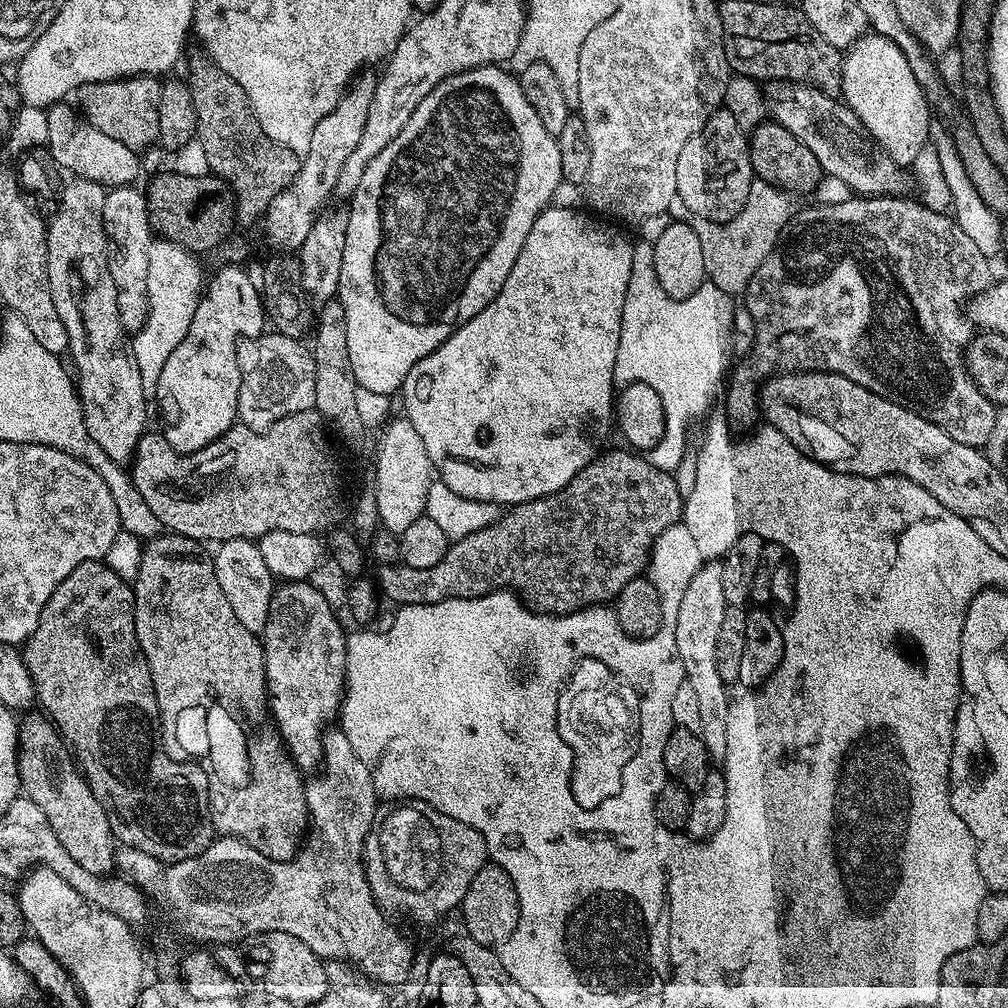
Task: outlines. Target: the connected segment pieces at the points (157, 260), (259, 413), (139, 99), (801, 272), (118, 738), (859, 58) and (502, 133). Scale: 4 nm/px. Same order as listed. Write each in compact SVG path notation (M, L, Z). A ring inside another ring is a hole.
M163 238L153 239L150 246L150 270L146 270L146 290L148 291L148 317L140 332L131 337L134 362L138 362L138 374L142 378L144 395L155 397L158 377L166 358L174 354L178 342L186 338L194 310L198 310L200 296L188 296L188 268L196 264L197 257L186 251L181 244Z
M275 330L241 339L236 346L240 389L236 415L239 423L262 432L290 414L316 407L314 358L303 339L295 340Z
M126 76L122 80L84 84L76 89L74 100L81 116L115 141L139 153L158 140L160 86L161 81L154 76Z
M899 195L850 196L841 203L819 206L820 208L812 208L800 214L798 212L789 219L780 239L776 242L776 247L762 262L762 266L758 266L742 296L745 300L743 303L756 327L756 341L753 342L748 355L739 361L740 365L737 368L735 365L731 369L726 380L726 391L722 396L722 402L724 398L722 412L733 425L752 424L756 416L758 420L758 386L763 385L764 381L772 379L773 376L785 372L833 372L842 374L842 378L850 378L850 382L858 382L858 386L866 386L866 390L890 402L906 406L906 410L934 422L934 426L942 426L942 430L946 430L950 438L966 442L966 446L983 449L984 443L995 437L997 405L992 404L990 398L982 394L982 390L978 390L978 386L970 378L966 363L968 345L971 344L974 335L974 325L966 315L966 305L972 297L977 296L979 292L985 292L993 283L992 264L982 251L978 250L977 243L963 232L951 215L936 212L917 199L904 198L906 197Z
M104 560L82 562L82 566L70 570L70 574L66 574L66 578L62 578L62 582L56 587L54 594L50 594L50 602L46 602L38 626L30 639L24 641L22 651L32 680L36 683L36 700L39 703L44 703L45 710L43 709L43 711L50 717L51 723L55 724L62 733L63 739L70 745L71 751L72 748L76 751L74 759L82 769L85 780L88 781L88 787L92 789L92 793L98 797L106 810L113 837L120 844L134 846L134 850L146 850L146 854L158 858L161 862L175 862L194 858L212 845L214 829L208 809L208 773L201 765L200 768L196 765L199 763L189 762L187 759L184 759L185 761L171 760L167 750L164 749L165 741L162 739L158 698L154 690L150 666L146 662L146 654L138 642L138 634L134 626L135 609L136 593L129 581L114 574L114 570L110 570L110 566Z
M867 33L847 51L843 59L843 86L841 97L853 113L863 122L868 133L876 140L890 159L903 168L911 167L921 150L929 145L930 118L932 111L922 94L921 86L914 77L910 62L902 50L888 38L876 33Z
M487 64L481 68L471 68L434 86L434 90L418 102L418 110L410 114L410 122L402 126L398 138L394 138L394 142L390 142L390 146L383 148L370 166L366 166L366 174L362 174L356 191L350 197L352 208L347 209L346 250L342 250L338 298L342 302L342 310L346 310L346 343L357 385L389 397L394 392L399 393L406 382L406 374L414 370L418 361L442 346L442 342L449 340L463 324L470 322L474 314L486 310L506 283L510 269L526 243L526 234L530 234L530 226L534 226L538 214L553 203L553 196L561 183L562 158L558 155L558 142L548 133L546 126L542 126L542 118L538 118L534 106L530 106L519 79L507 67Z

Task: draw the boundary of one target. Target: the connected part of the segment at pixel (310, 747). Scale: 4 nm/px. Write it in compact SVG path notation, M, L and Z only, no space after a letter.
M290 580L281 583L273 591L270 602L270 618L262 633L264 645L264 672L268 676L266 689L270 701L270 712L276 719L275 727L284 741L284 746L301 773L308 774L311 768L320 764L324 756L324 727L337 719L340 702L344 699L344 671L346 670L346 650L348 636L332 609L332 604L312 585L305 580Z

